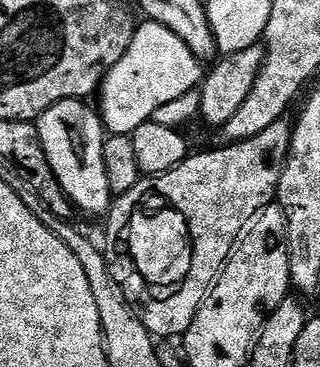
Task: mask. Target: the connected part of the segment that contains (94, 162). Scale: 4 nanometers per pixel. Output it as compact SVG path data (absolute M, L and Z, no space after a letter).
M71 98L54 104L35 123L36 133L46 152L46 160L62 188L62 192L72 201L73 207L84 214L109 213L114 201L110 180L106 180L106 160L104 140L106 131L103 121L95 109L88 107L87 101Z

